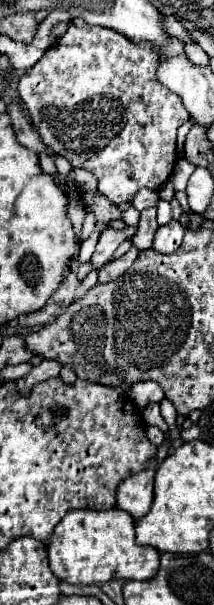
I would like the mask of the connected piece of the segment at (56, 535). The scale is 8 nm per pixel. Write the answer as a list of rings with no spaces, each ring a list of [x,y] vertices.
[[[120,507],[106,511],[72,509],[56,525],[48,543],[50,569],[60,581],[72,585],[100,585],[110,579],[152,579],[160,565],[160,553],[148,545],[136,545],[134,519]]]

